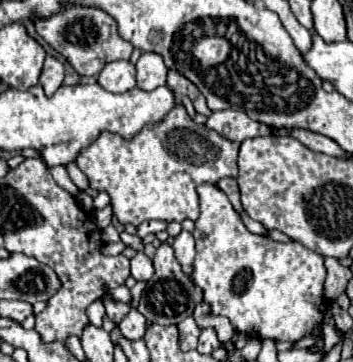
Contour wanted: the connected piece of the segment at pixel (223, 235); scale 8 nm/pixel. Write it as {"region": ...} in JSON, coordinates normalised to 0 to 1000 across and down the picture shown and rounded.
{"region":[[[569,511],[564,517],[569,594],[552,610],[552,749],[547,782],[569,793],[575,826],[598,843],[609,870],[637,870],[660,892],[660,903],[705,931],[734,936],[790,936],[790,942],[841,942],[853,931],[881,925],[904,892],[915,887],[921,859],[938,831],[915,815],[921,782],[921,732],[915,704],[858,682],[841,666],[773,666],[751,649],[722,649],[700,638],[677,588],[649,561],[643,539],[615,511]]]}

